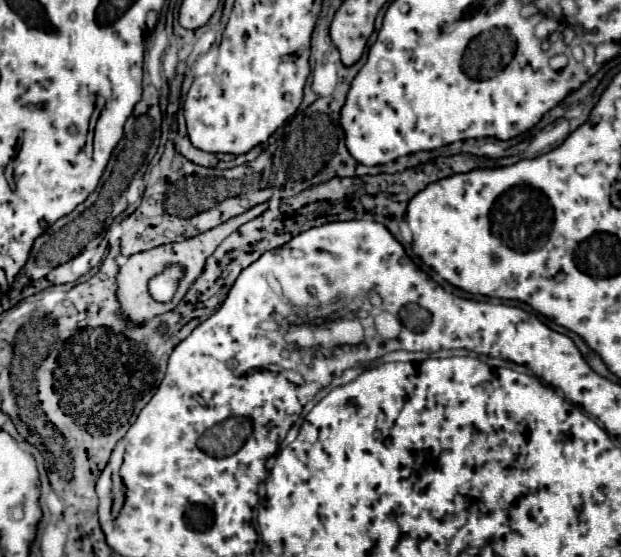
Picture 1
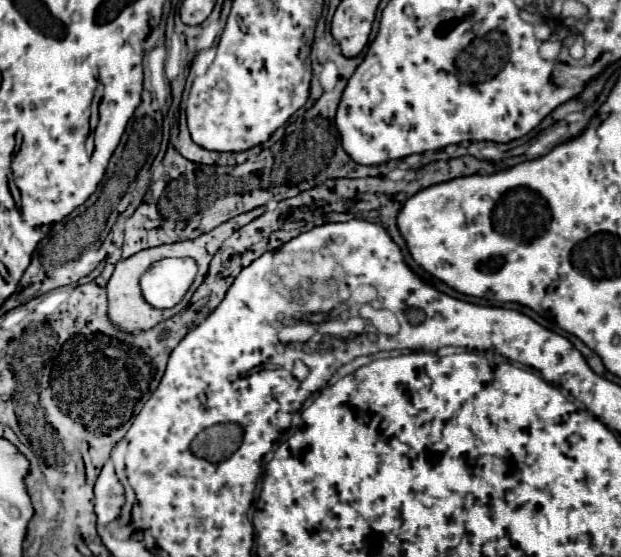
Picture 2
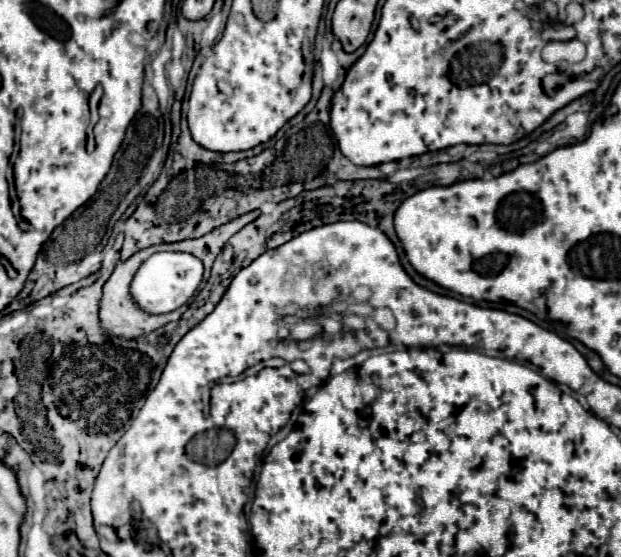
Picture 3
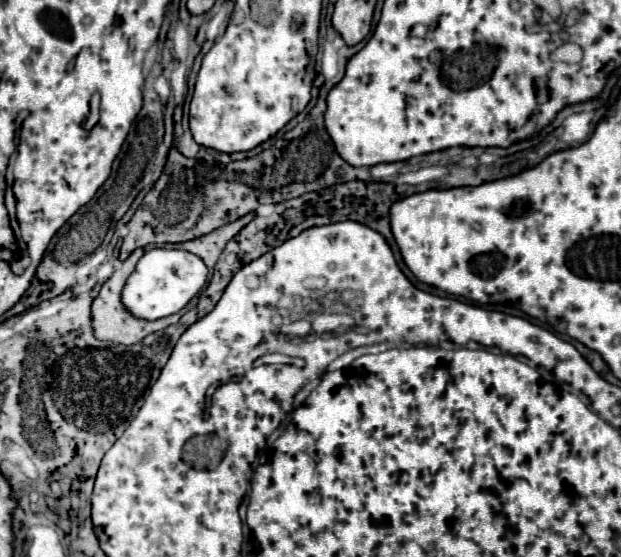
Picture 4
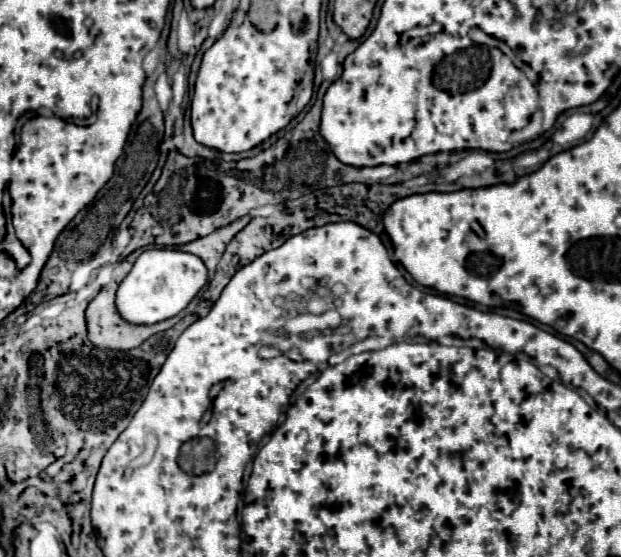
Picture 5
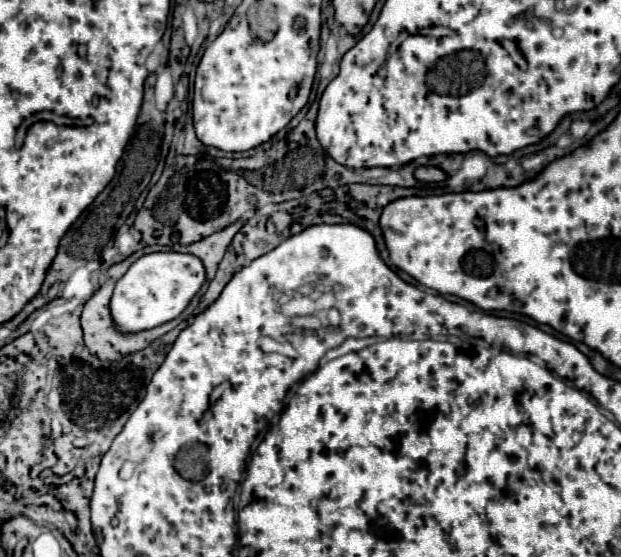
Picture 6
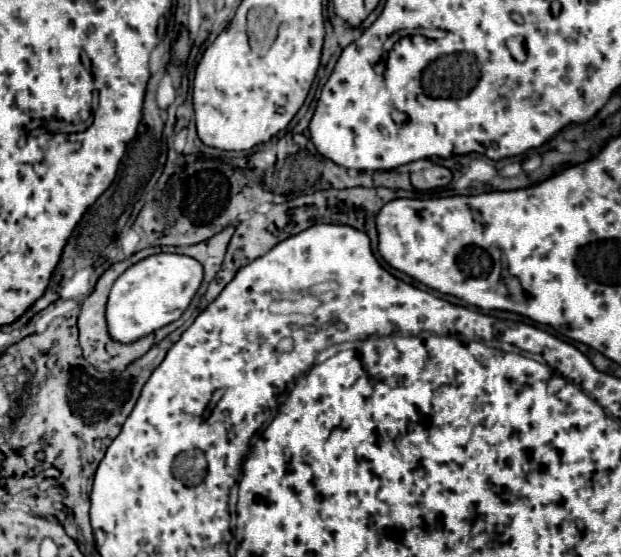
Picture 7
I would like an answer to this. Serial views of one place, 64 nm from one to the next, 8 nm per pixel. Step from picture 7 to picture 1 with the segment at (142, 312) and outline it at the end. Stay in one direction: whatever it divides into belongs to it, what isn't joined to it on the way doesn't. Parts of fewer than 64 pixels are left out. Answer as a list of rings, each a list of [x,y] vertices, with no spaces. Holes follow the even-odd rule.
[[[170,266],[162,274],[152,278],[150,280],[150,294],[152,294],[152,298],[158,300],[158,302],[168,302],[172,298],[172,294],[176,292],[176,282],[178,282],[180,276],[182,276],[182,268]]]

